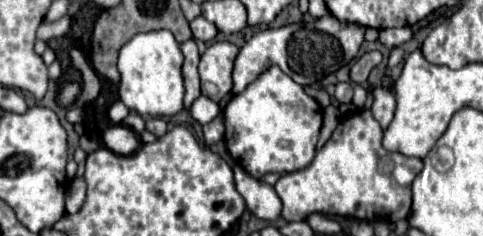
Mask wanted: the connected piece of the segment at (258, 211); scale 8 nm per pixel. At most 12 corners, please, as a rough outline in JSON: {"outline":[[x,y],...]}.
{"outline":[[234,166],[236,190],[262,220],[282,214],[274,186]]}

